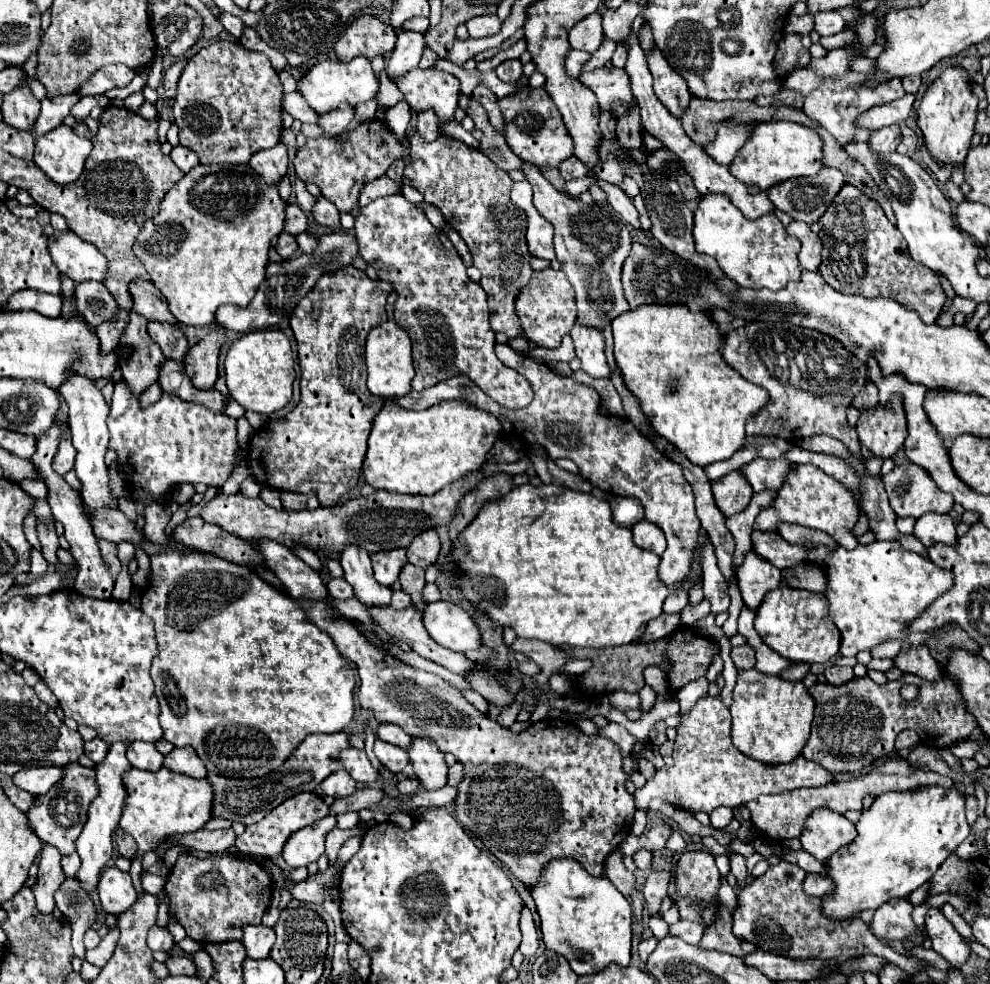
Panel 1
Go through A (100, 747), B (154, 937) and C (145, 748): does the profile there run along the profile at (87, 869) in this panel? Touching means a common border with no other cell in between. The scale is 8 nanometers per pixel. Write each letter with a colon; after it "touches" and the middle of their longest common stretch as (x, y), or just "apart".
A: touches (104, 757)
B: apart
C: touches (127, 757)

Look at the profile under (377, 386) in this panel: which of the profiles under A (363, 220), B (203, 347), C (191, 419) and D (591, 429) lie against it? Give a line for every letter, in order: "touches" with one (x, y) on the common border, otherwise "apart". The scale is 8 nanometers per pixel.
A: touches (411, 349)
B: apart
C: apart
D: touches (403, 396)

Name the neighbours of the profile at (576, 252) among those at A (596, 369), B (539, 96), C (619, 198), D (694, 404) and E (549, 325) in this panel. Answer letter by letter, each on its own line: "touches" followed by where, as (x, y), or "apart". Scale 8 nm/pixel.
A: touches (588, 325)
B: touches (531, 164)
C: touches (624, 222)
D: touches (619, 315)
E: touches (574, 292)

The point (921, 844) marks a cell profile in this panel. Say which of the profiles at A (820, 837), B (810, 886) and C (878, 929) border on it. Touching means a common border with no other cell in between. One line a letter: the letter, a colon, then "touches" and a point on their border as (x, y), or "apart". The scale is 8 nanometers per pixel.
A: touches (845, 846)
B: touches (834, 885)
C: touches (890, 899)

